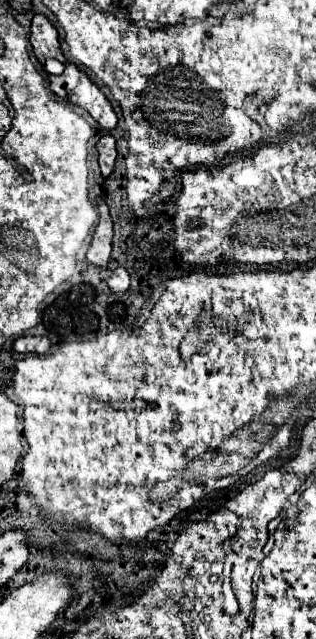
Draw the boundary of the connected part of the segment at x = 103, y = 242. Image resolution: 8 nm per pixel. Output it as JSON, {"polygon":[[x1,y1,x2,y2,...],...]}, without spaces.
{"polygon":[[102,198,96,200,96,206,98,206,100,222,98,222,96,232,92,236,92,244,86,252,86,258,94,266,106,266,110,260,110,252,112,252,112,218,110,218,108,206]]}

